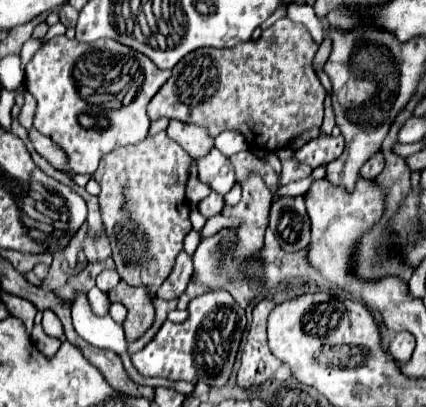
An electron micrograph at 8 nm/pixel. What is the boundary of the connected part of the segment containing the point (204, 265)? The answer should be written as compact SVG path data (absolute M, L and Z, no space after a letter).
M258 173L248 175L244 181L240 181L240 185L242 185L240 203L234 207L226 207L222 211L222 215L236 217L244 225L238 229L224 229L220 233L216 233L214 237L202 239L192 257L194 259L194 279L208 289L220 289L228 279L236 279L236 275L240 275L240 263L244 263L244 259L252 259L264 245L262 241L264 241L264 229L268 225L272 191L266 187L264 179Z

